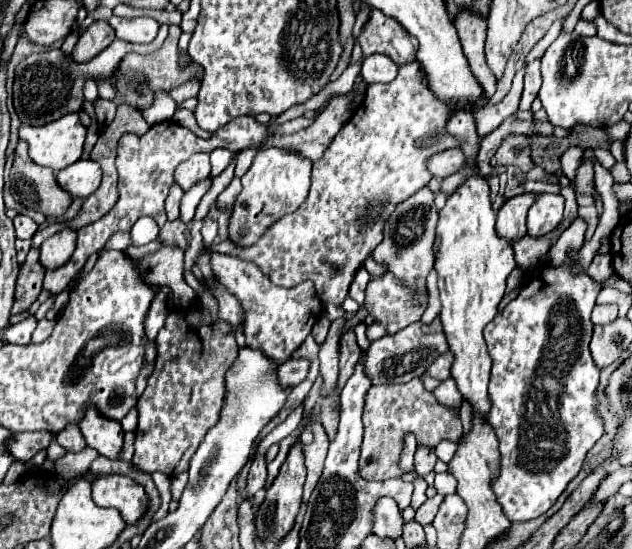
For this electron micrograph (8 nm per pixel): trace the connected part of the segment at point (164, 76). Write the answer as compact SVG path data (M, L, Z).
M169 26L169 36L165 40L165 44L147 56L141 54L127 54L123 58L123 62L119 64L119 70L115 74L115 90L117 94L123 98L125 104L131 104L133 108L147 108L153 102L151 90L173 90L175 86L187 82L189 78L201 78L201 66L191 62L187 68L179 68L179 50L177 50L177 40L181 36L179 26Z

